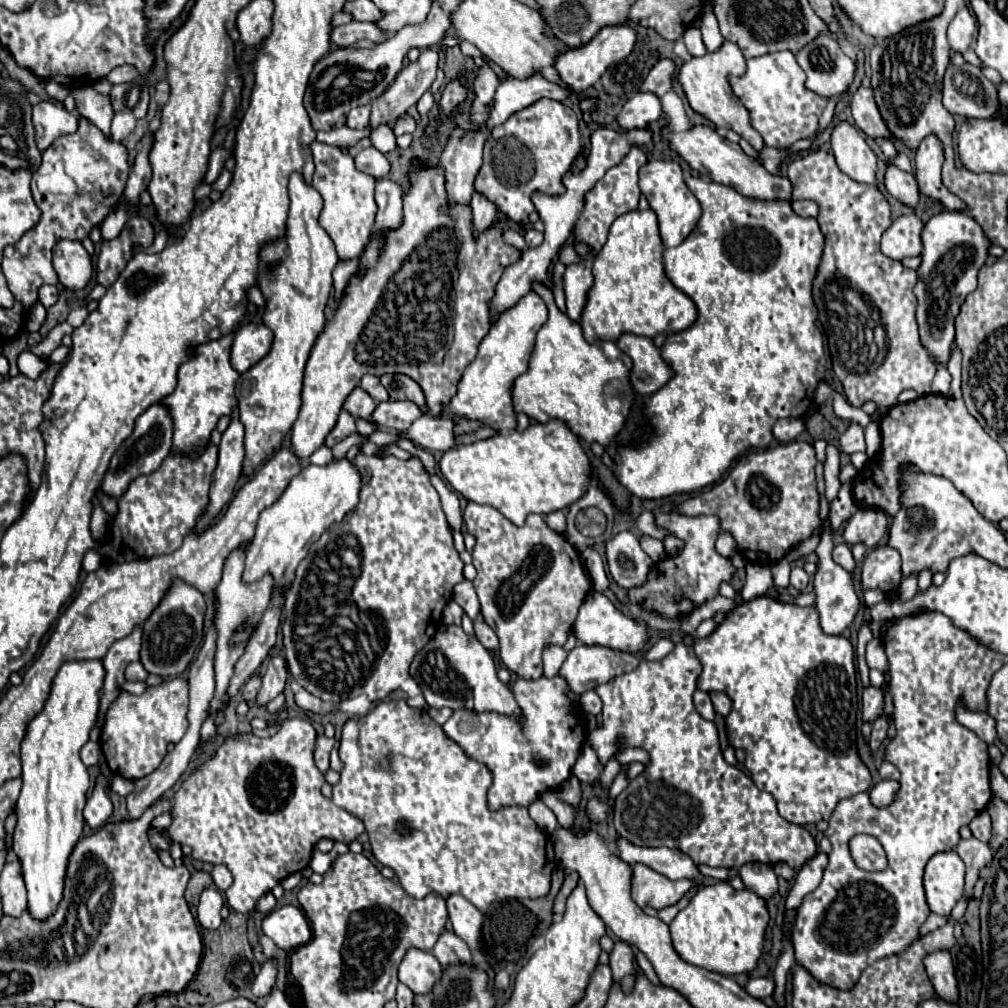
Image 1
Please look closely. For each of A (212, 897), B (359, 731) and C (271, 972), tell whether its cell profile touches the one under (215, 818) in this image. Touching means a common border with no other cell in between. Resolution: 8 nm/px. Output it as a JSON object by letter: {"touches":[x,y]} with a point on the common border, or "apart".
{"A":{"touches":[224,899]},"B":{"touches":[349,812]},"C":"apart"}

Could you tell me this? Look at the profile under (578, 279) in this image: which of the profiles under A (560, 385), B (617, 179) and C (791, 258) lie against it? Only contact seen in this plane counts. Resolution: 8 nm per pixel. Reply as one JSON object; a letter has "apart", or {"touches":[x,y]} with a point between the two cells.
{"A":{"touches":[572,320]},"B":{"touches":[587,246]},"C":"apart"}

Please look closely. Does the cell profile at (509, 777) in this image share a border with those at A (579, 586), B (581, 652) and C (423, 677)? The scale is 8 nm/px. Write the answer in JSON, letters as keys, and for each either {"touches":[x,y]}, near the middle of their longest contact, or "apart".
{"A":{"touches":[529,679]},"B":{"touches":[566,685]},"C":{"touches":[497,712]}}

